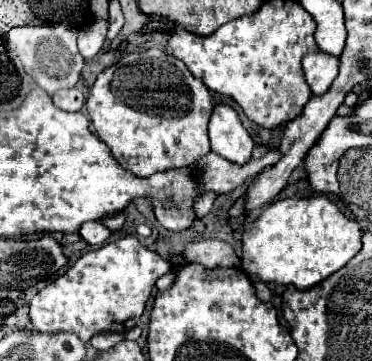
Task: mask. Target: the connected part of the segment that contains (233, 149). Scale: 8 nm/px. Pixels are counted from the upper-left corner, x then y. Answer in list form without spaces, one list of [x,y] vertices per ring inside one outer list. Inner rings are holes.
[[[217,104],[209,122],[211,150],[233,164],[247,164],[253,140],[243,128],[237,112],[227,104]]]

